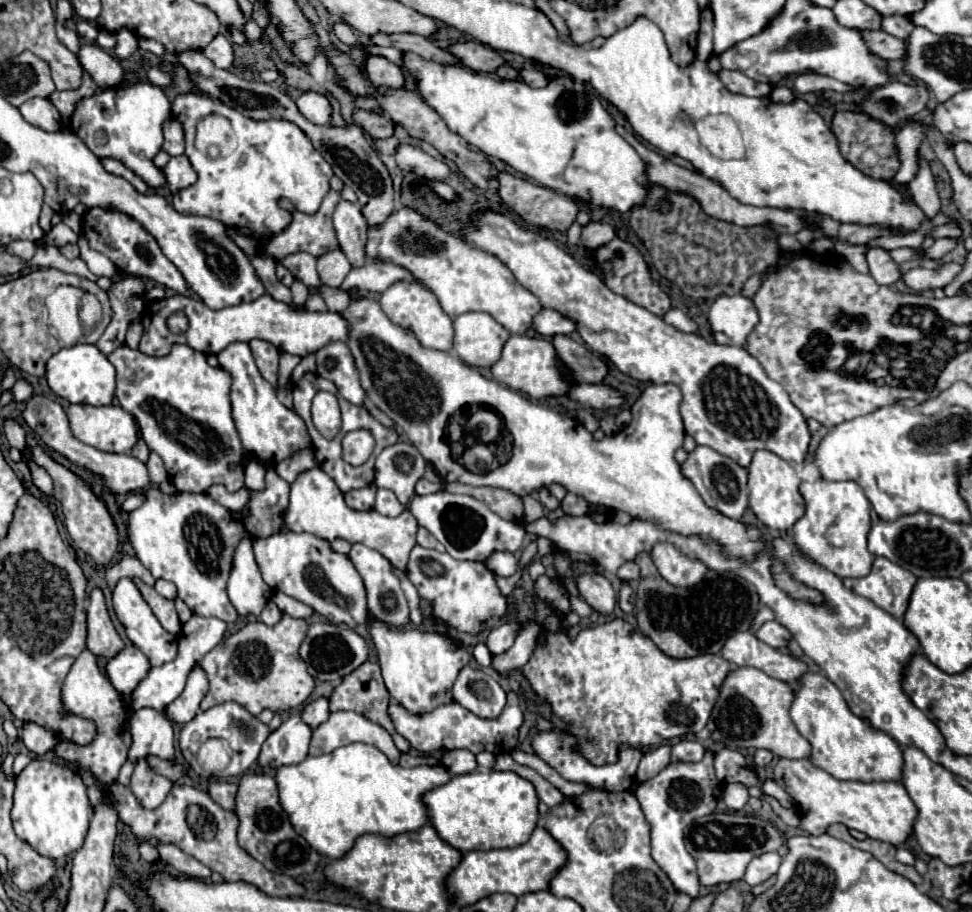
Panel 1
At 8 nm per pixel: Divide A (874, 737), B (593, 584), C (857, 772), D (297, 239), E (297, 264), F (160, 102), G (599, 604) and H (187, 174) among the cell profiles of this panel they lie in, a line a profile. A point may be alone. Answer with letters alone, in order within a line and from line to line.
A C
B G
D
E
F
H

